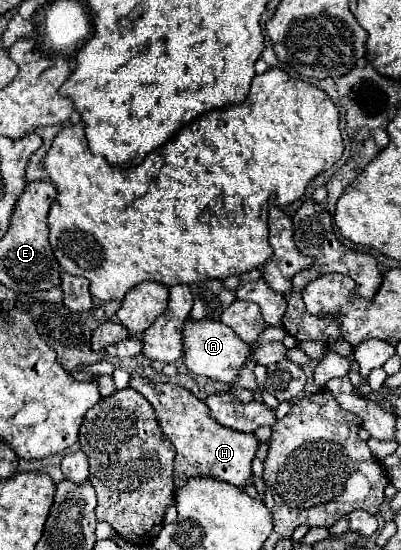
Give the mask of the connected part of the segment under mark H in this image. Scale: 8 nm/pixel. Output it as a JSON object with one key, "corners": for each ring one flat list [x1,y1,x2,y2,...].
{"corners":[[131,374,129,386,151,402,159,418,159,424,163,428,163,434,173,442,177,450,177,456,175,456,177,488,185,484,185,480,197,474,221,478,223,482,245,488,245,482,251,478,251,460,255,458,259,448,259,440,255,438,255,434,239,434,237,430,229,430,217,424,211,418,209,408,197,396,193,396,189,390,177,384,155,384,141,376]]}

